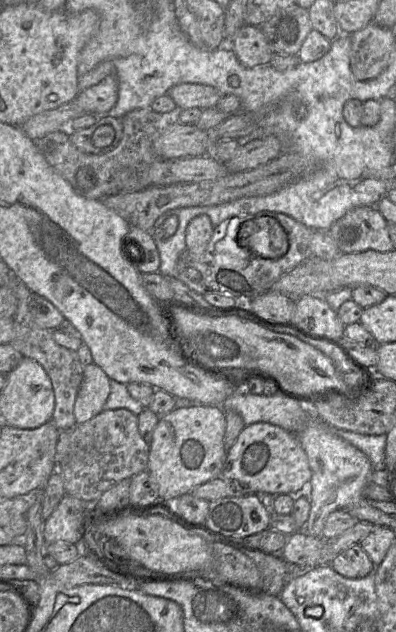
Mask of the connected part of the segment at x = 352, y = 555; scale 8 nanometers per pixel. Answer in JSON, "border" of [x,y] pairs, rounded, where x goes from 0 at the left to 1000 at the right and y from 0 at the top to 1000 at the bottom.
{"border":[[[909,861],[889,862],[856,875],[836,889],[836,896],[876,915],[917,915],[949,899]]]}

